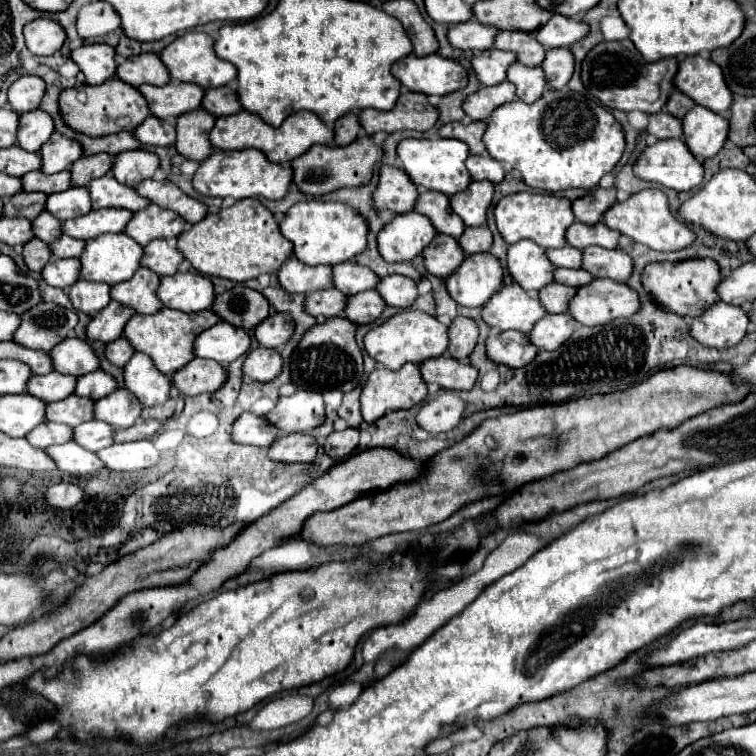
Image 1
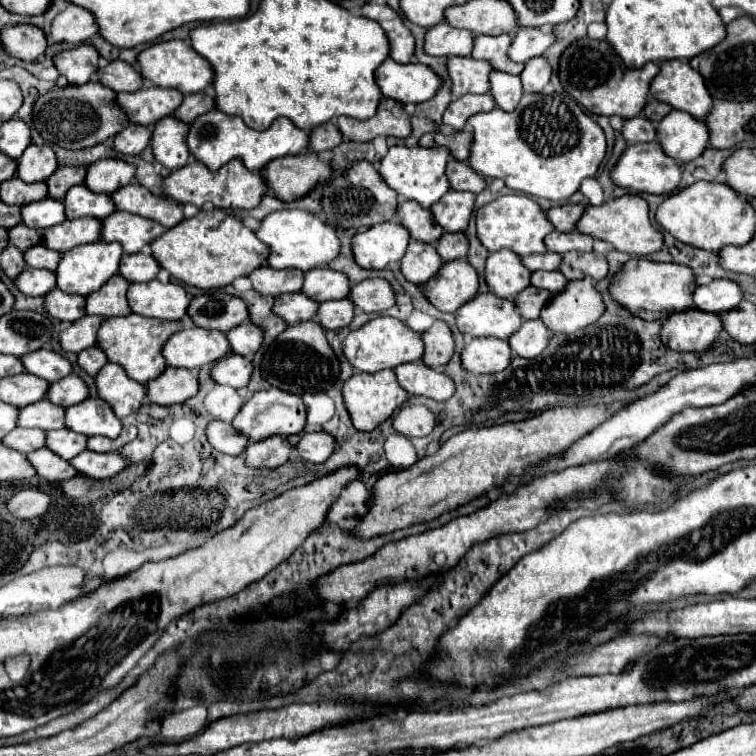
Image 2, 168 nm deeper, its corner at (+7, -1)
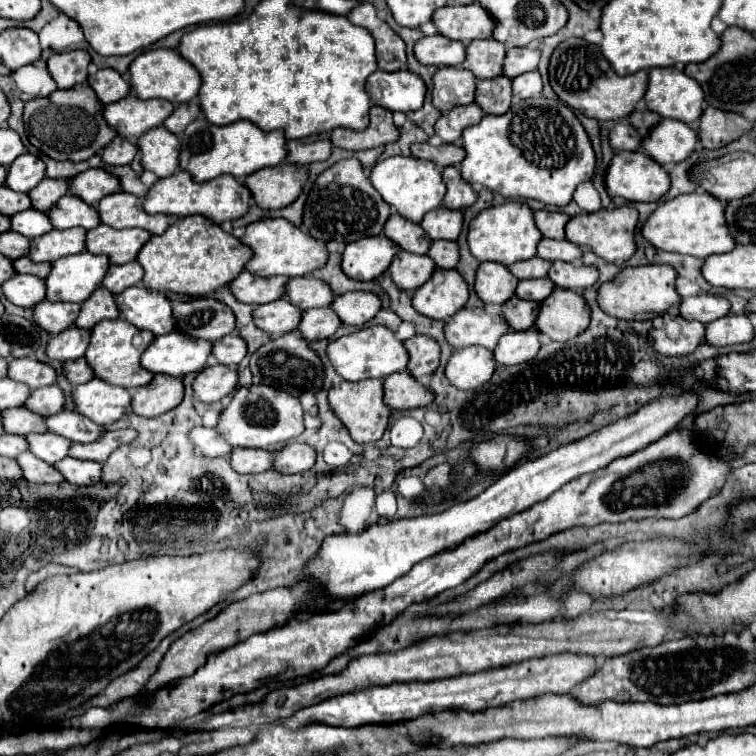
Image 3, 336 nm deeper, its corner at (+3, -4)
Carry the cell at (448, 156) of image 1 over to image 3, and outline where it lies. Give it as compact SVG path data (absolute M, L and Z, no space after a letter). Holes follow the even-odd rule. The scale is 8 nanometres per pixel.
M390 156L386 160L380 160L372 168L370 180L390 206L412 222L420 222L426 212L438 208L446 194L446 186L442 182L442 170L430 160L422 160L414 156Z

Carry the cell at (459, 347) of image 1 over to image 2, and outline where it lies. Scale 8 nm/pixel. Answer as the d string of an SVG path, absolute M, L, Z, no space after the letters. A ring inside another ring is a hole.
M434 321L432 327L422 333L422 341L424 341L424 355L422 355L424 365L430 365L434 369L450 361L454 353L454 339L444 321Z

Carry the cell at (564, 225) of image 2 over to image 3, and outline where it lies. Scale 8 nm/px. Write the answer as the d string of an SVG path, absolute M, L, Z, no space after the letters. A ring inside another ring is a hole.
M538 210L538 212L534 212L534 220L538 222L538 228L546 238L554 238L554 240L564 240L566 238L564 228L570 220L568 214L552 212L552 210Z

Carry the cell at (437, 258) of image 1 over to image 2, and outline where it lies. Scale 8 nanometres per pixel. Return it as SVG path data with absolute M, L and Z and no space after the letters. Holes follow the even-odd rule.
M410 241L406 255L400 261L402 275L416 285L424 285L442 265L434 245L422 245L420 241Z

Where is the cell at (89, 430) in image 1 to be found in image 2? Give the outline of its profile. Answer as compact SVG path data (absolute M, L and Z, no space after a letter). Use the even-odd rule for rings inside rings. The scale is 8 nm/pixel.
M58 429L54 433L46 433L46 447L52 449L62 459L72 459L86 449L86 437L74 433L70 429Z

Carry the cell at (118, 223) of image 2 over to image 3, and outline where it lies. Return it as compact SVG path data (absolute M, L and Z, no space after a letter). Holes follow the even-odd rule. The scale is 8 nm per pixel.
M100 224L86 234L86 250L92 254L106 254L112 264L126 264L136 260L140 248L150 240L150 232L142 228L112 228Z

